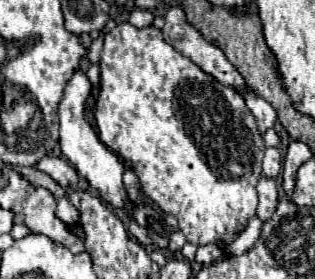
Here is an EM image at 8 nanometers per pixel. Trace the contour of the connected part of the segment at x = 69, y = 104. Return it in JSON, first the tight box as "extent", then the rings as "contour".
{"extent":[58,71,128,209],"contour":[[[76,71],[64,91],[64,99],[58,111],[60,113],[60,149],[62,149],[62,155],[70,161],[70,165],[78,171],[78,175],[82,175],[110,207],[120,209],[128,203],[128,195],[122,185],[122,175],[126,171],[126,165],[114,151],[110,151],[98,139],[92,125],[84,119],[84,101],[88,95],[90,95],[90,81],[86,79],[86,73]]]}

